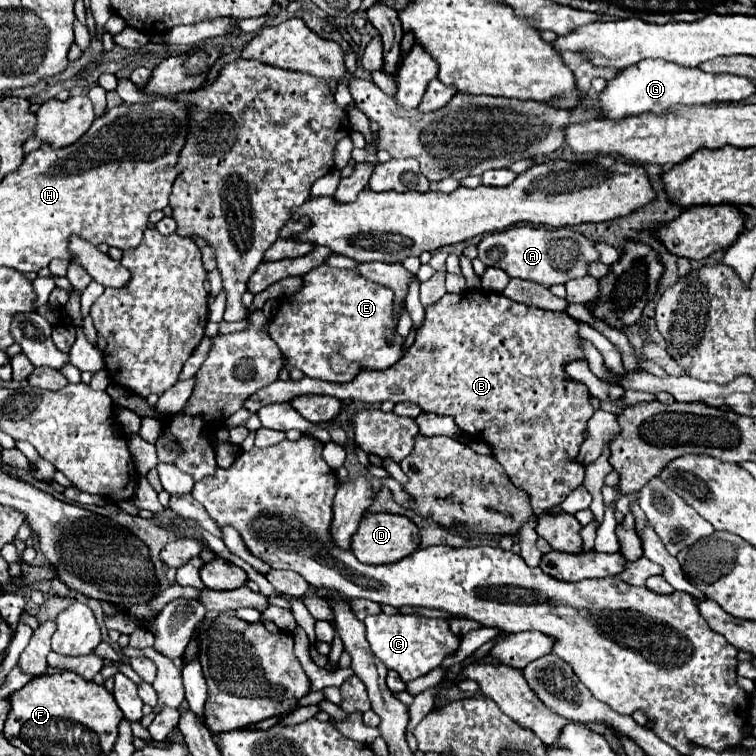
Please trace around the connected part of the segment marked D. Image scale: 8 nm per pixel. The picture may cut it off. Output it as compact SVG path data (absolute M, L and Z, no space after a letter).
M367 513L361 523L357 533L351 539L351 551L353 555L367 565L383 565L383 563L395 563L407 555L411 555L419 547L419 529L417 525L403 517L403 515L393 515L393 513Z

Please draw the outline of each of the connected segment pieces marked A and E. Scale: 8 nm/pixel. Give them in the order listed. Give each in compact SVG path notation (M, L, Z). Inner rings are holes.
M515 225L511 229L485 235L477 245L477 257L487 267L499 267L507 271L509 277L537 281L547 287L553 283L565 283L571 277L587 275L587 265L599 259L593 241L569 227L547 229L529 225Z
M319 265L303 277L303 289L291 297L281 299L279 313L269 321L269 335L279 345L291 365L301 369L307 377L347 383L355 379L361 369L387 369L403 357L403 339L397 335L397 323L391 319L393 293L383 285L375 285L359 277L351 269L333 269Z

